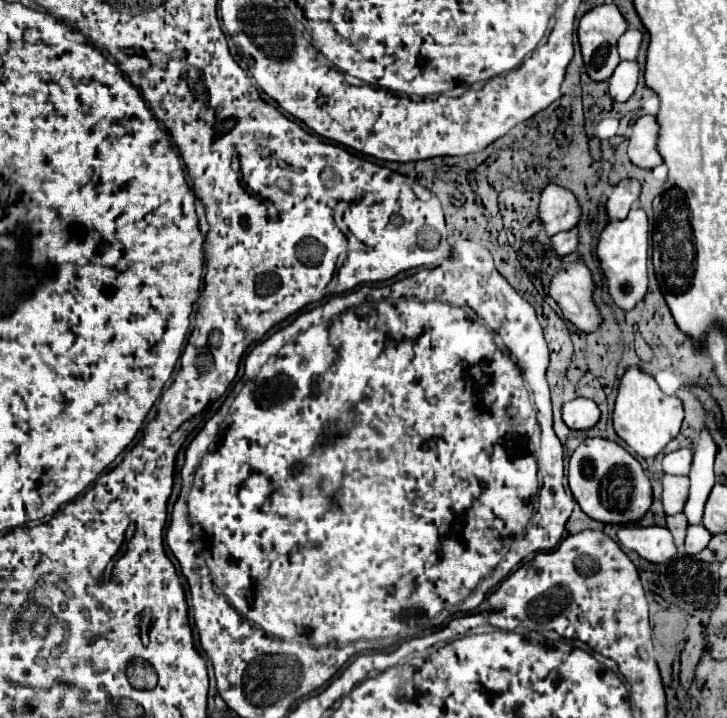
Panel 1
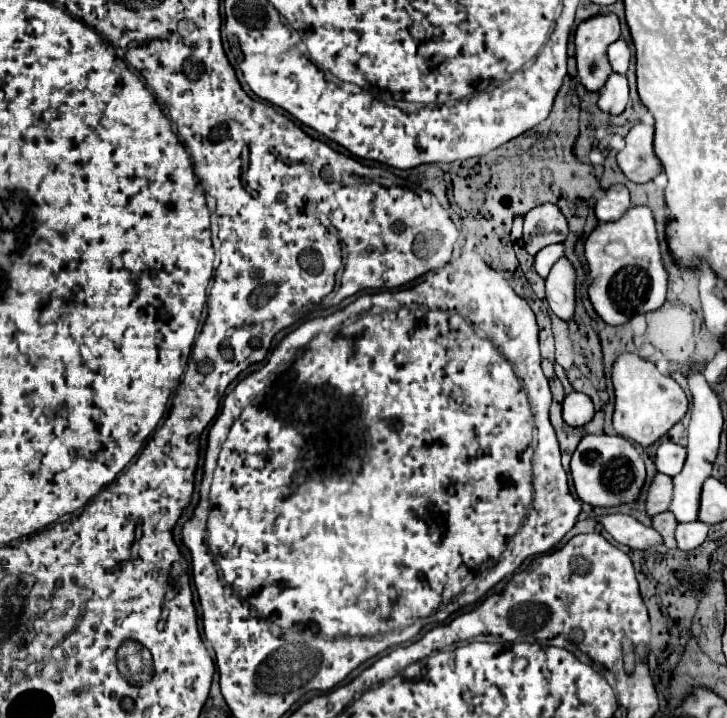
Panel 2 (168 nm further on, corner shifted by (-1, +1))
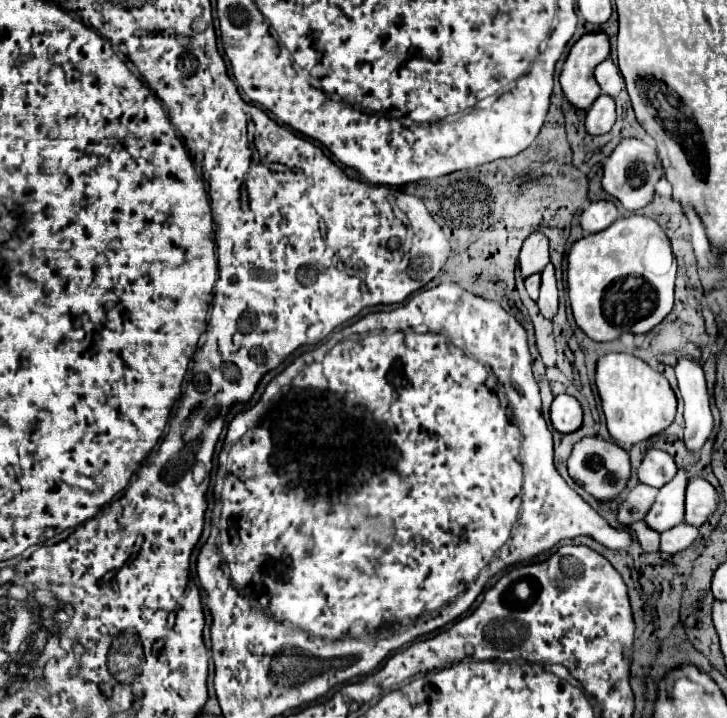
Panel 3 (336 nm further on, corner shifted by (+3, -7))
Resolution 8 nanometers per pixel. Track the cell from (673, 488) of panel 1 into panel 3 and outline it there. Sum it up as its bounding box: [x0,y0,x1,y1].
[617,484,659,526]

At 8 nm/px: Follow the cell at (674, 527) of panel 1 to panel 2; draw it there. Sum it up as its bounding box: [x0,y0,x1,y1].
[651,512,677,548]

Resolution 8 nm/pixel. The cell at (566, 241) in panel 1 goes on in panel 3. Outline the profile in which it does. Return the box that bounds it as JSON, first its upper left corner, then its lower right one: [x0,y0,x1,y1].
[525,272,541,300]

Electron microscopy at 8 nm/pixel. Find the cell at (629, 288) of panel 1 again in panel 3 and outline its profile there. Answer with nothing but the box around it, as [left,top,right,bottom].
[567,216,677,340]

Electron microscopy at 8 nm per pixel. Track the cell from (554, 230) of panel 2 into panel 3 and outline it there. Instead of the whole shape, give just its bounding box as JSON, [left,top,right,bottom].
[519,232,549,278]

